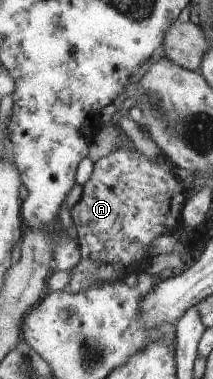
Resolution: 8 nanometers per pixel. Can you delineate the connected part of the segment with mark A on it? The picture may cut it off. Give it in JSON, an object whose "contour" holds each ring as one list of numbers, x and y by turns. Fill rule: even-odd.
{"contour":[[127,145,123,147,123,149,118,149,111,153,111,155,103,157,103,159,99,159,99,161,94,162,93,173,91,173,91,177,86,181,84,185,84,196,81,198,81,201,70,209,71,217,73,219,73,224,77,229,79,242,82,251,82,260,81,263,71,271,70,282,64,288,67,293,79,293,81,291,89,291,93,285,97,285,97,283,113,283,116,280,123,280,129,273,135,273,137,275,141,273,136,273,135,269,137,267,142,267,143,271,145,268,151,265,150,259,151,256,151,247,153,247,153,241,157,239,157,237,161,237,161,235,170,235,179,228,179,223,182,223,182,211,185,207,186,201,188,200,185,195,186,189,181,185,181,175,177,173,178,165,175,165,165,152,157,153,157,157,147,157,147,155,143,155,141,151,137,151,135,149,135,145]]}

